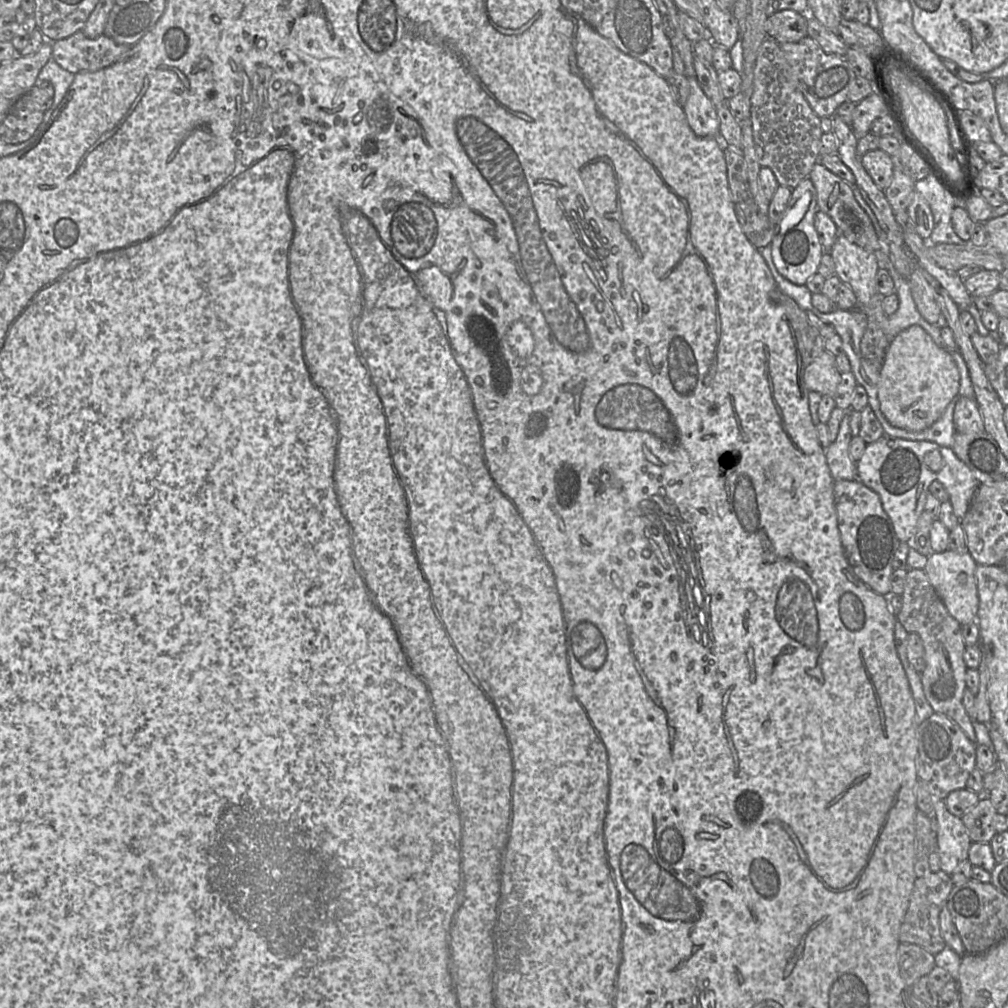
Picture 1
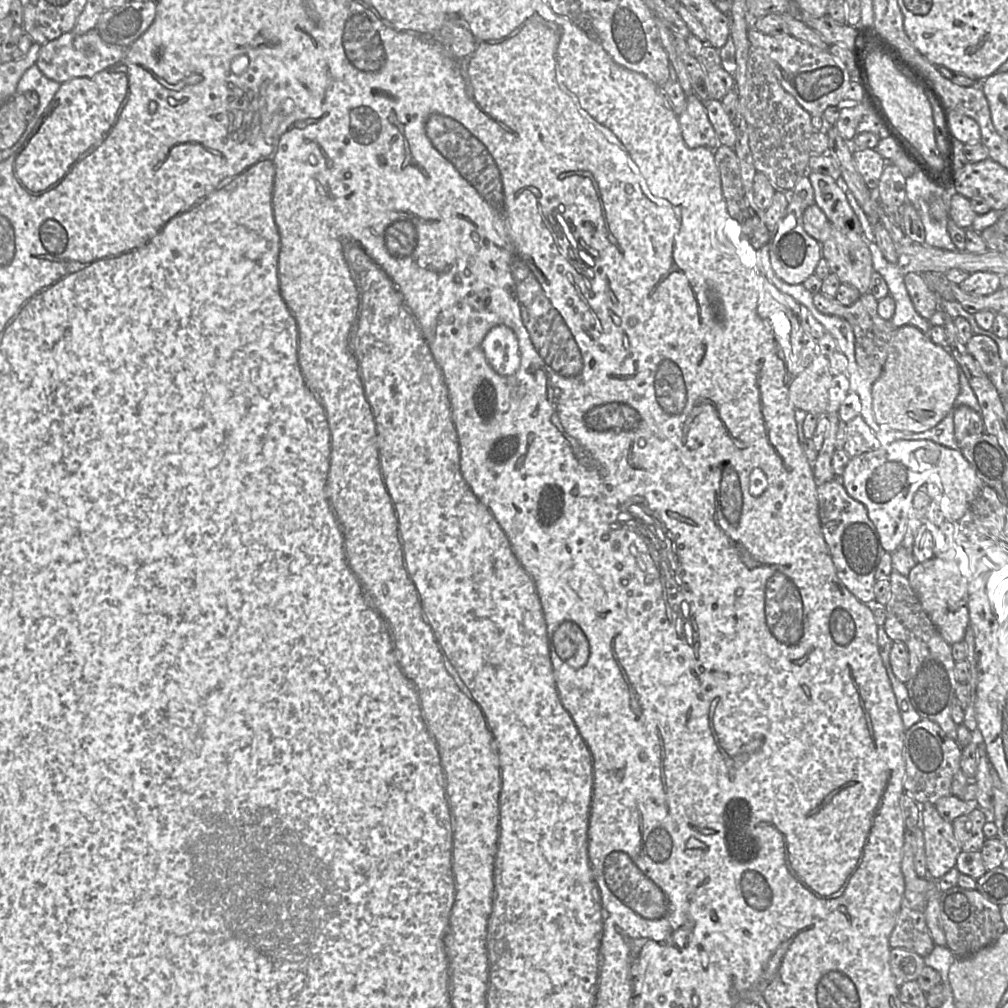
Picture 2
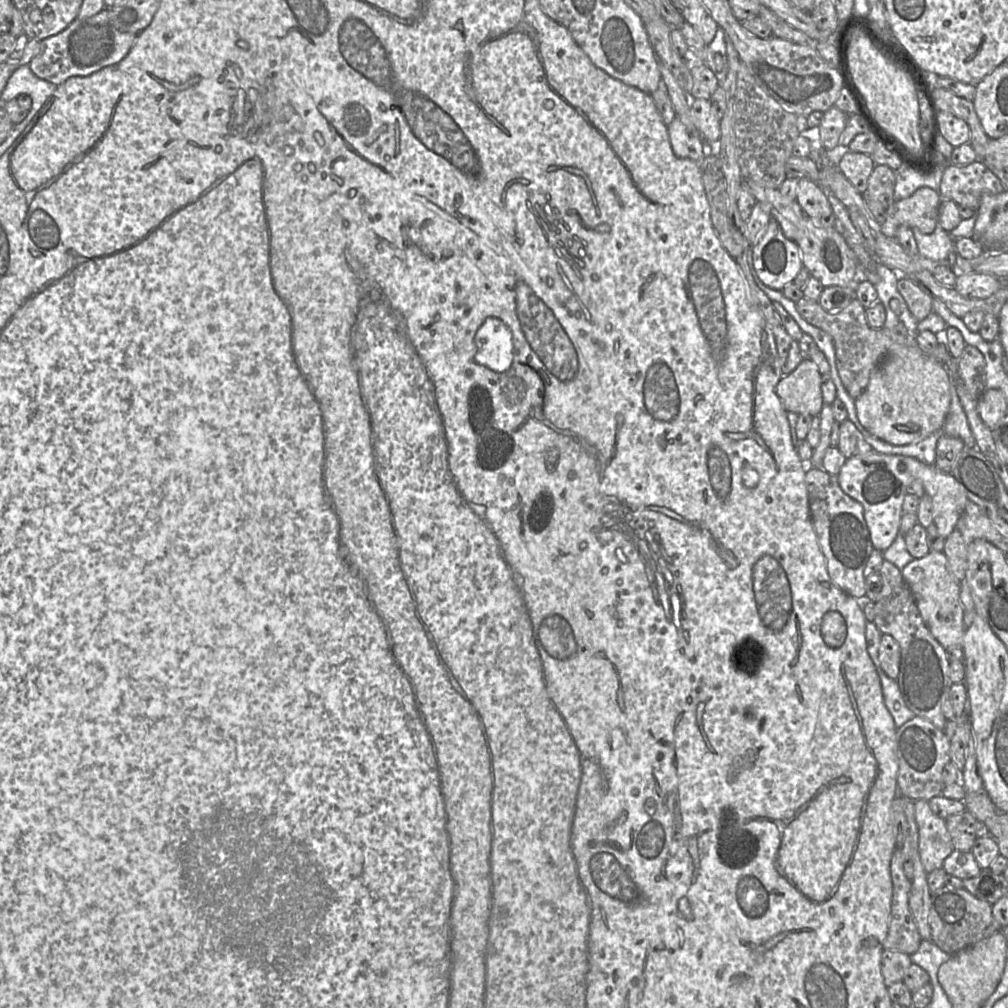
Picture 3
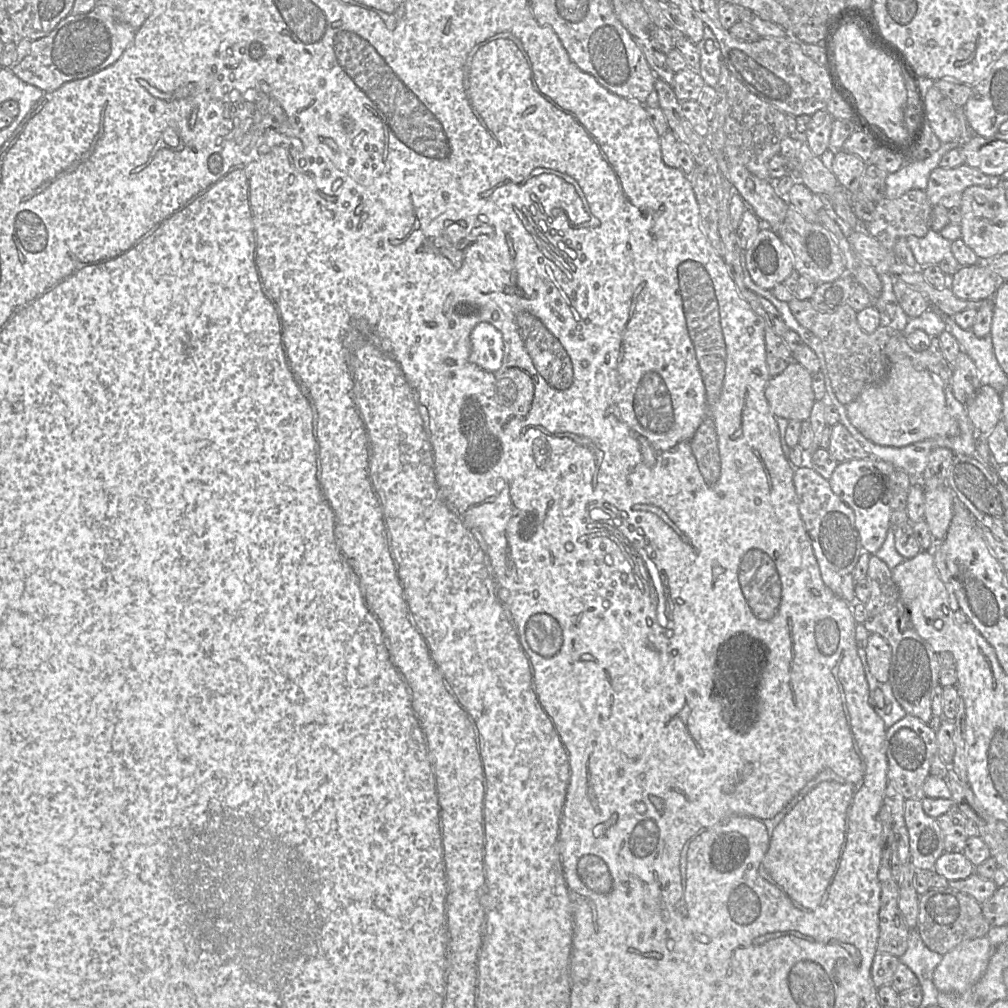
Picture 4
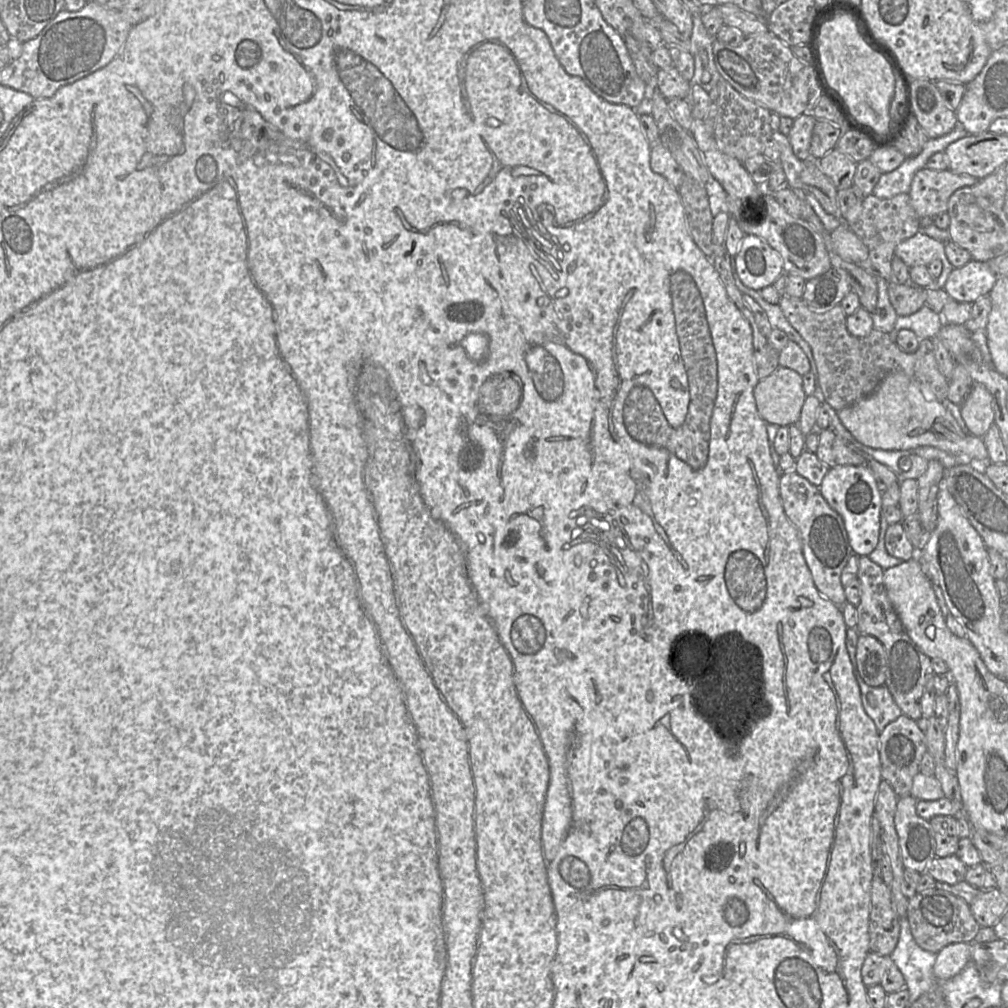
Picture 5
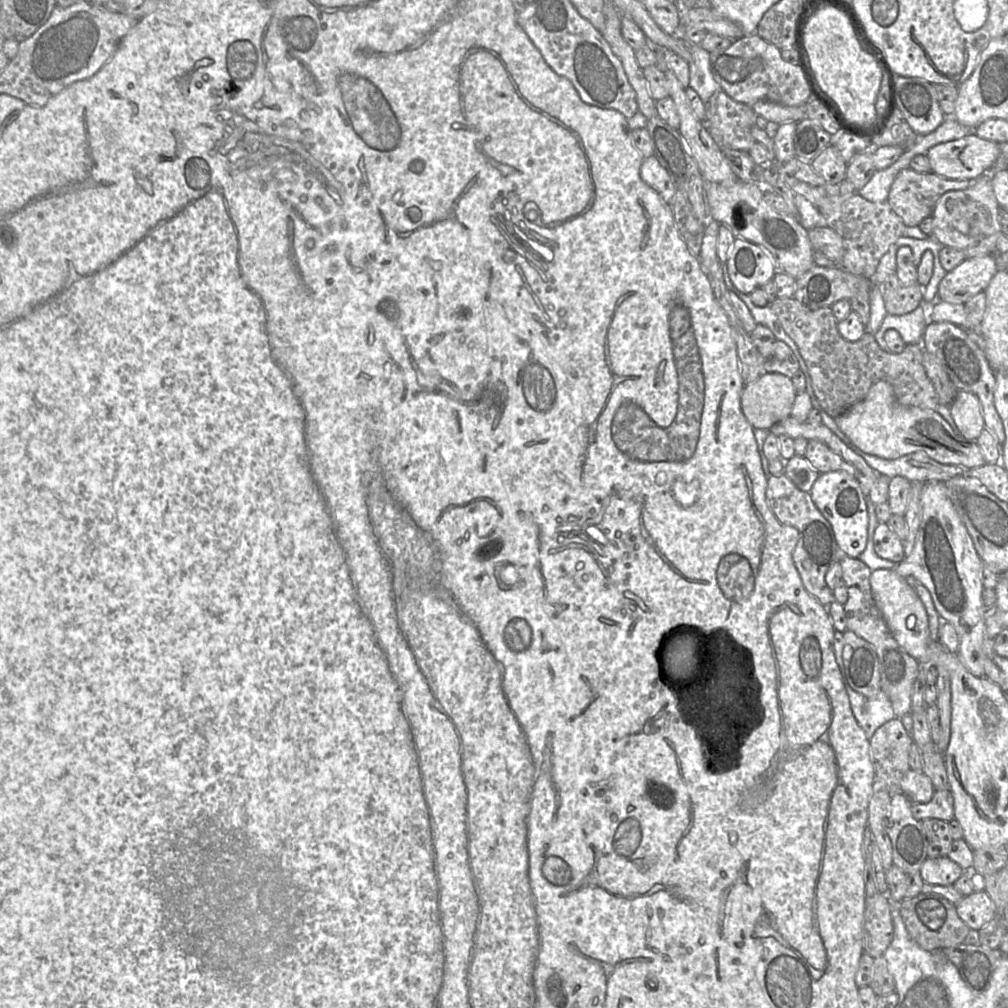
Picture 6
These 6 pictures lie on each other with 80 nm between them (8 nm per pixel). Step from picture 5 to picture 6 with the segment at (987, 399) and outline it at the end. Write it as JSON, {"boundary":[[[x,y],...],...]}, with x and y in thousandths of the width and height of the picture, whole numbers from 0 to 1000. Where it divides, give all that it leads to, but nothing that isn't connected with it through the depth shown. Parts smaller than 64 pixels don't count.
{"boundary":[[[950,389],[941,405],[949,428],[958,435],[968,436],[977,424],[971,395],[962,389]]]}

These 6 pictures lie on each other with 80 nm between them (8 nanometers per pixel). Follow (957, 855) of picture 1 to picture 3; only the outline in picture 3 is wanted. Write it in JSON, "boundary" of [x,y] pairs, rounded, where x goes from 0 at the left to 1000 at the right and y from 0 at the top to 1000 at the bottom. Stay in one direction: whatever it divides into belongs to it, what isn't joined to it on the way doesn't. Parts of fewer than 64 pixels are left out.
{"boundary":[[[906,795],[912,828],[912,848],[921,867],[936,859],[937,853],[947,843],[939,823],[938,813],[924,804],[921,795]]]}

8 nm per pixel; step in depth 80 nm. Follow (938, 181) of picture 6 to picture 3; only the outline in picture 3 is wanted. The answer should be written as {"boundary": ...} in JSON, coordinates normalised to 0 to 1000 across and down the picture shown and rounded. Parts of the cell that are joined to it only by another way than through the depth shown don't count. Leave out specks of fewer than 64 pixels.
{"boundary":[[[974,159],[955,165],[938,164],[934,170],[933,196],[943,198],[951,205],[968,207],[975,193],[996,189],[994,180]]]}

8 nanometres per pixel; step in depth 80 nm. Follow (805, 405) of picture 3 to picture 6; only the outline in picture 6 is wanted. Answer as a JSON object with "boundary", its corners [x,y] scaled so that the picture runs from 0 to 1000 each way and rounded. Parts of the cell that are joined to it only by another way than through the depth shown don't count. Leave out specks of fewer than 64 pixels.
{"boundary":[[[763,369],[739,382],[735,391],[735,406],[748,426],[763,427],[785,413],[790,392],[784,374]]]}

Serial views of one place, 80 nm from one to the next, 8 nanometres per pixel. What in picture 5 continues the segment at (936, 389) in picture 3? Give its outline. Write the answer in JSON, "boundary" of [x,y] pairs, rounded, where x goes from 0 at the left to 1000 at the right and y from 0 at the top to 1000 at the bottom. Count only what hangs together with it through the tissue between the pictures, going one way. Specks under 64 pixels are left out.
{"boundary":[[[895,368],[879,372],[863,392],[831,408],[831,414],[846,434],[858,442],[876,446],[926,442],[942,450],[959,451],[964,455],[964,461],[982,460],[974,434],[956,431],[921,381],[903,375]]]}

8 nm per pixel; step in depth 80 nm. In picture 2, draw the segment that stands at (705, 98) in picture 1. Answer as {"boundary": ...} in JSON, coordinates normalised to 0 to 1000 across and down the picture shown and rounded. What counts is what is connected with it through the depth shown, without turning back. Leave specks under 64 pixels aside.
{"boundary":[[[690,93],[681,94],[681,104],[673,114],[673,120],[677,136],[684,147],[708,147],[712,144],[699,104]]]}

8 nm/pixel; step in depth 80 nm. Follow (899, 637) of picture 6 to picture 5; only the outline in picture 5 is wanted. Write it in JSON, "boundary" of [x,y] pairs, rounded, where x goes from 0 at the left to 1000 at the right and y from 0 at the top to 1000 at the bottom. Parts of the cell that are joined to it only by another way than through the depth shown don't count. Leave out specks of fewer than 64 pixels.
{"boundary":[[[909,553],[896,557],[891,562],[877,565],[877,579],[881,593],[894,615],[900,629],[909,638],[913,645],[921,645],[919,641],[934,643],[949,643],[951,632],[946,630],[939,622],[938,610],[929,595],[928,584],[914,560]]]}

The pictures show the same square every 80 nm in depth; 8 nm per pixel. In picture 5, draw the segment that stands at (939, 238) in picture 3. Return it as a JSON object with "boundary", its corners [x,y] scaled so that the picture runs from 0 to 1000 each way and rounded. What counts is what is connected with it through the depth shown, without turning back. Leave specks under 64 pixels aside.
{"boundary":[[[912,230],[892,241],[887,248],[887,253],[892,255],[901,265],[920,265],[926,258],[933,258],[935,261],[933,273],[924,283],[919,285],[930,288],[937,285],[941,272],[946,267],[938,253],[937,243],[937,240]]]}

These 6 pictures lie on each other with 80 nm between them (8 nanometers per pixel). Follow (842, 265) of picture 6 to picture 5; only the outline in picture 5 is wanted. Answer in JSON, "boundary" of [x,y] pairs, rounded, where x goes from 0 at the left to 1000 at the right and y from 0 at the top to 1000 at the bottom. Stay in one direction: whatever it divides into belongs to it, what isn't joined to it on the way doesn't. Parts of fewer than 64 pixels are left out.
{"boundary":[[[894,191],[883,197],[873,197],[866,193],[857,195],[854,202],[845,204],[834,213],[835,222],[848,231],[861,246],[861,256],[850,262],[868,276],[883,279],[885,258],[889,244],[906,235],[914,227],[913,216],[906,206],[901,191]]]}

